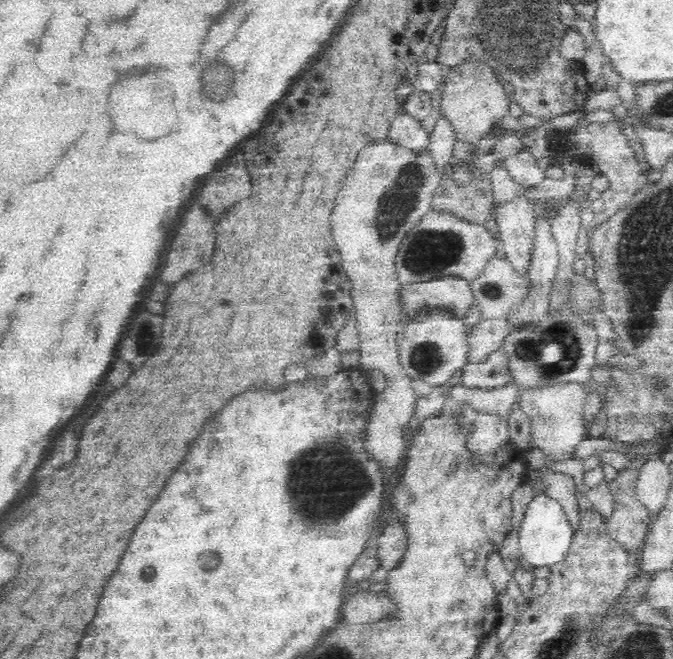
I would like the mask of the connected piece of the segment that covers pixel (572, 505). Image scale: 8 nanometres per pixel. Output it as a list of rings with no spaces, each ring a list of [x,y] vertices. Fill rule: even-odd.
[[[539,469],[543,473],[543,483],[545,486],[545,493],[550,498],[557,500],[559,504],[564,507],[564,513],[566,513],[568,523],[572,526],[573,534],[580,526],[580,509],[578,508],[578,502],[574,494],[576,490],[575,482],[570,476],[566,474],[556,473],[550,469]]]

